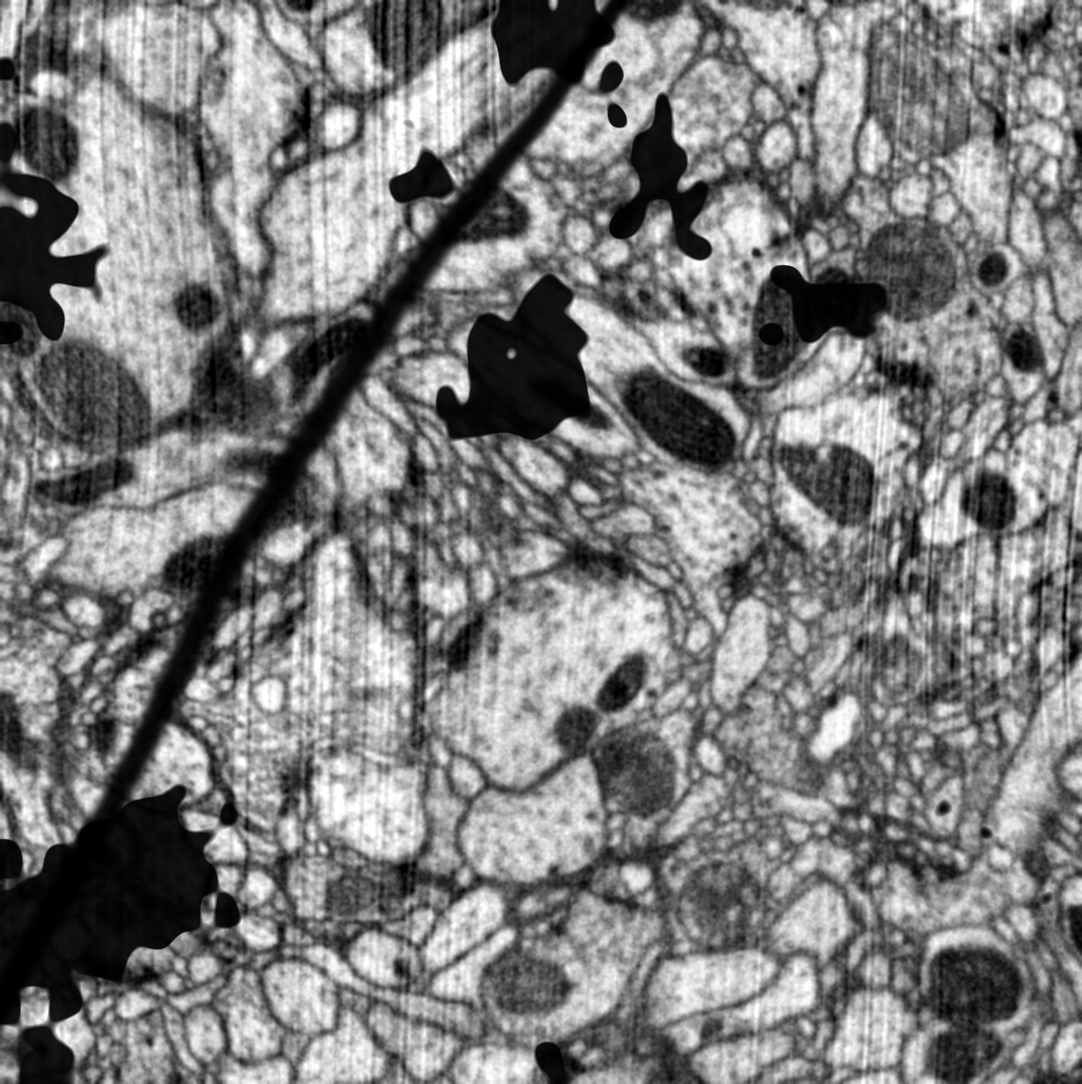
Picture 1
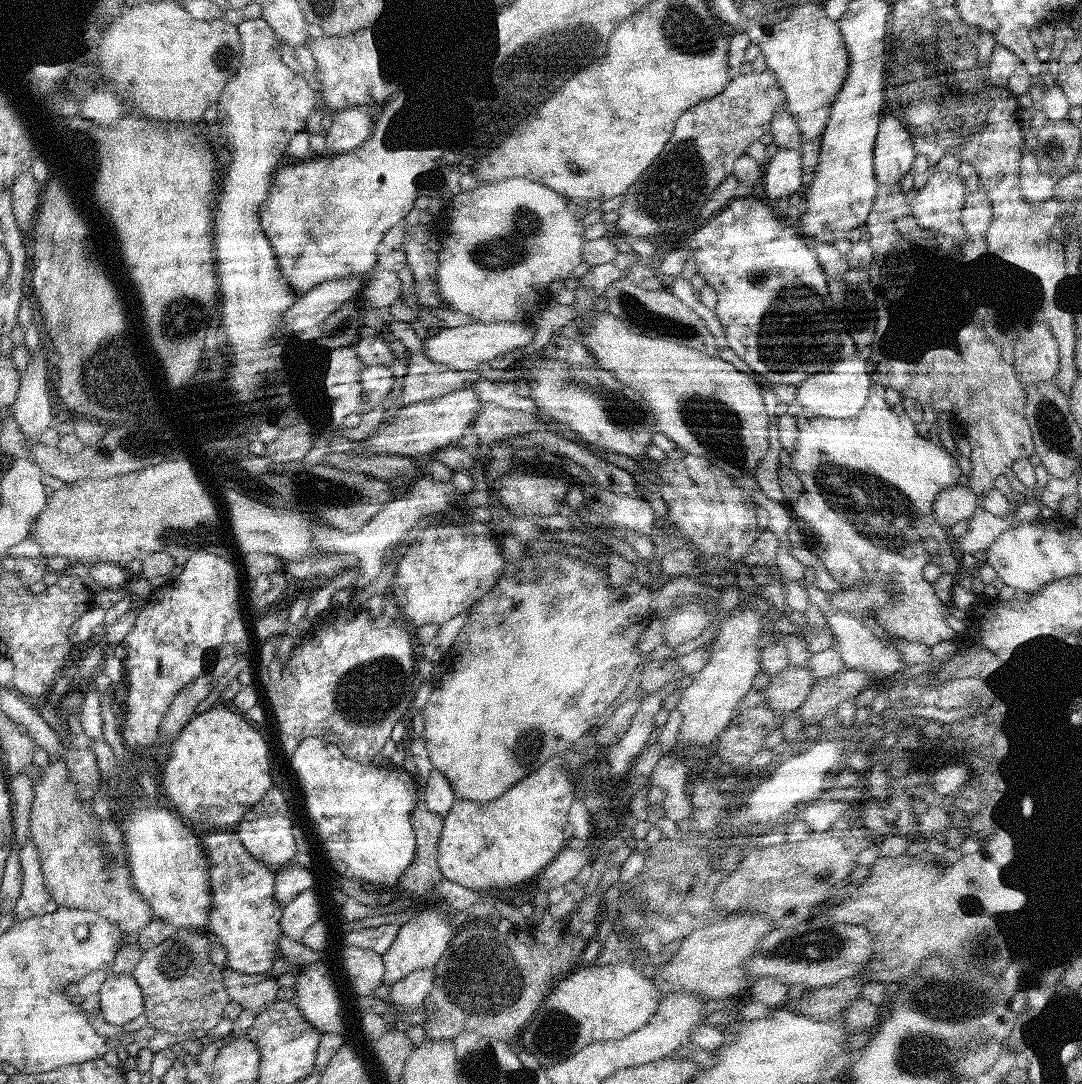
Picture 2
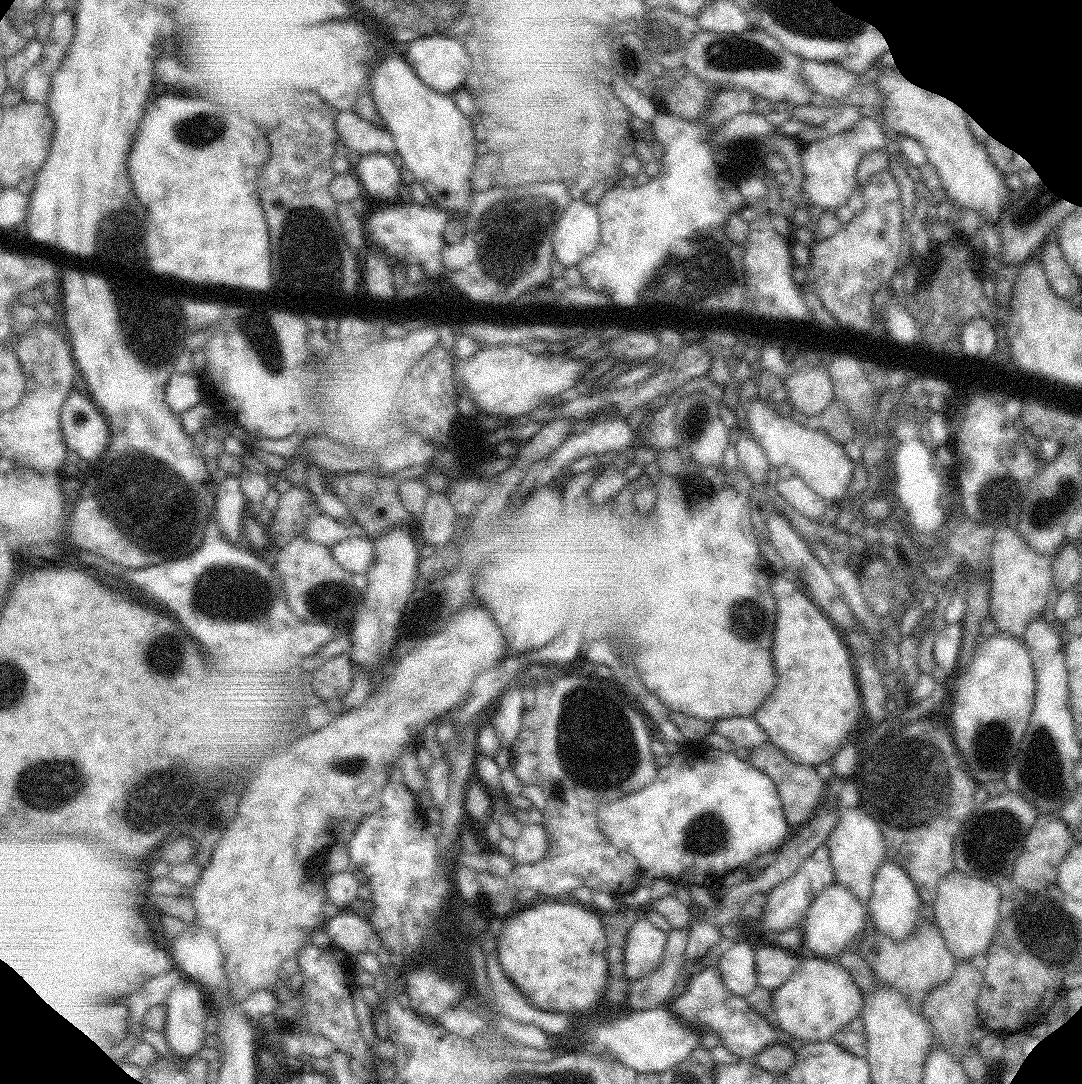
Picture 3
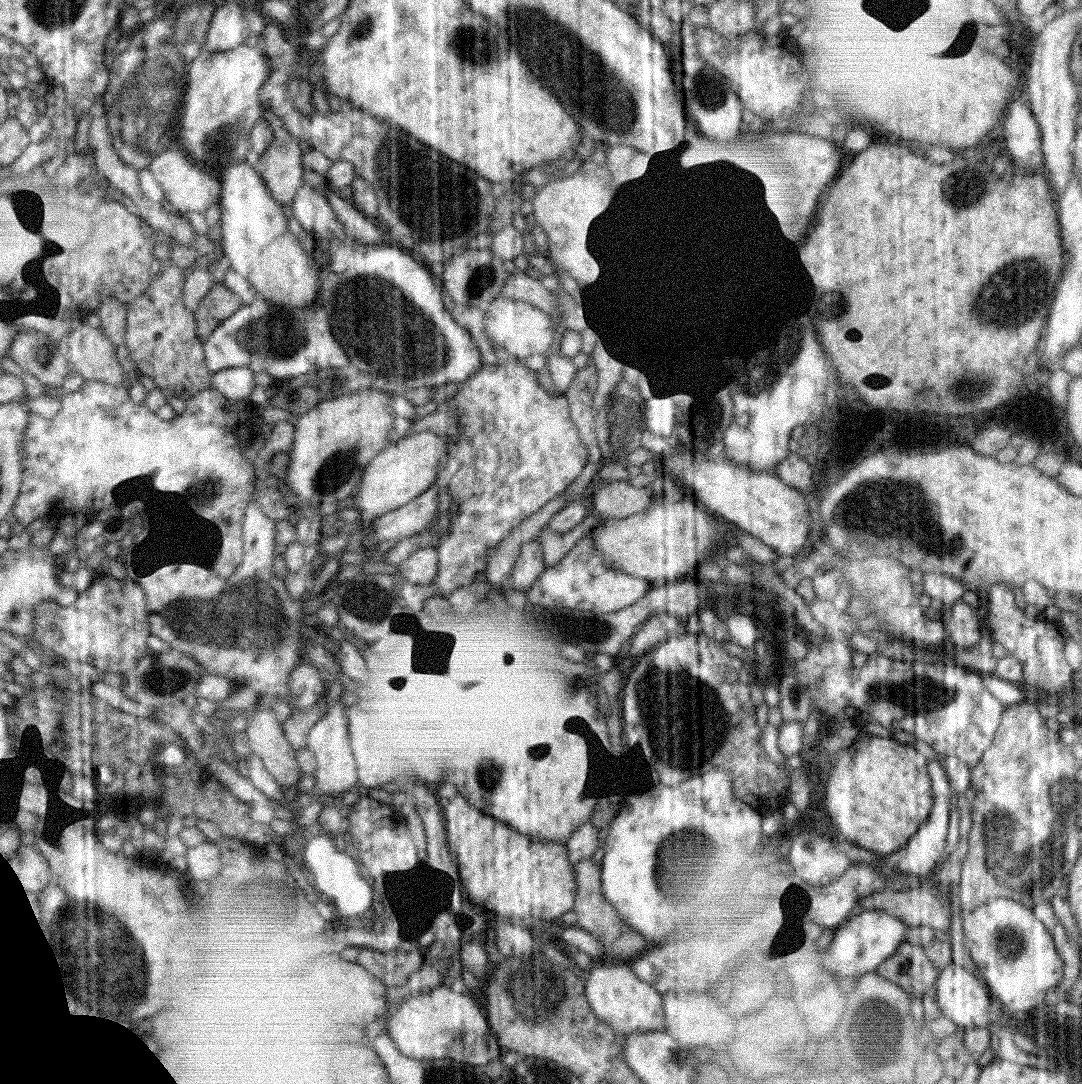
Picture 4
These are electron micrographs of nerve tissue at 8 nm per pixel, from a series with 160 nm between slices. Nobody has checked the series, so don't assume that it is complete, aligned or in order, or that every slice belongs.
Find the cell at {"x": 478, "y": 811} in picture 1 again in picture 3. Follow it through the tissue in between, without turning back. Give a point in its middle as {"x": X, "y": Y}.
{"x": 814, "y": 708}

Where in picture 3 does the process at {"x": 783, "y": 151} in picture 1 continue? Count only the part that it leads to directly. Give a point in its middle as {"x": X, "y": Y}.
{"x": 377, "y": 174}

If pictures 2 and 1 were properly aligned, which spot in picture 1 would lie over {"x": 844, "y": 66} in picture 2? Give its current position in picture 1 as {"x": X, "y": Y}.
{"x": 829, "y": 67}

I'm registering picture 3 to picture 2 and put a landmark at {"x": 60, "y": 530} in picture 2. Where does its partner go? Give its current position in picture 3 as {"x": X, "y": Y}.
{"x": 242, "y": 937}

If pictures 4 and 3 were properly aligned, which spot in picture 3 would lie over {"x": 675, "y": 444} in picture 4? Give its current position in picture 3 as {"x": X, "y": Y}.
{"x": 385, "y": 581}

